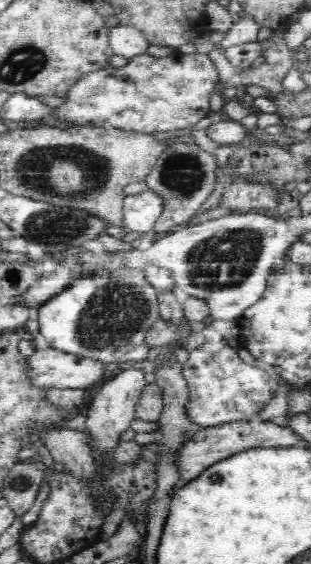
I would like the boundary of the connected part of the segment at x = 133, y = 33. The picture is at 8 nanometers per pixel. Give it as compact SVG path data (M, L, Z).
M119 25L115 28L110 33L109 44L116 55L130 59L147 53L151 43L137 27Z

